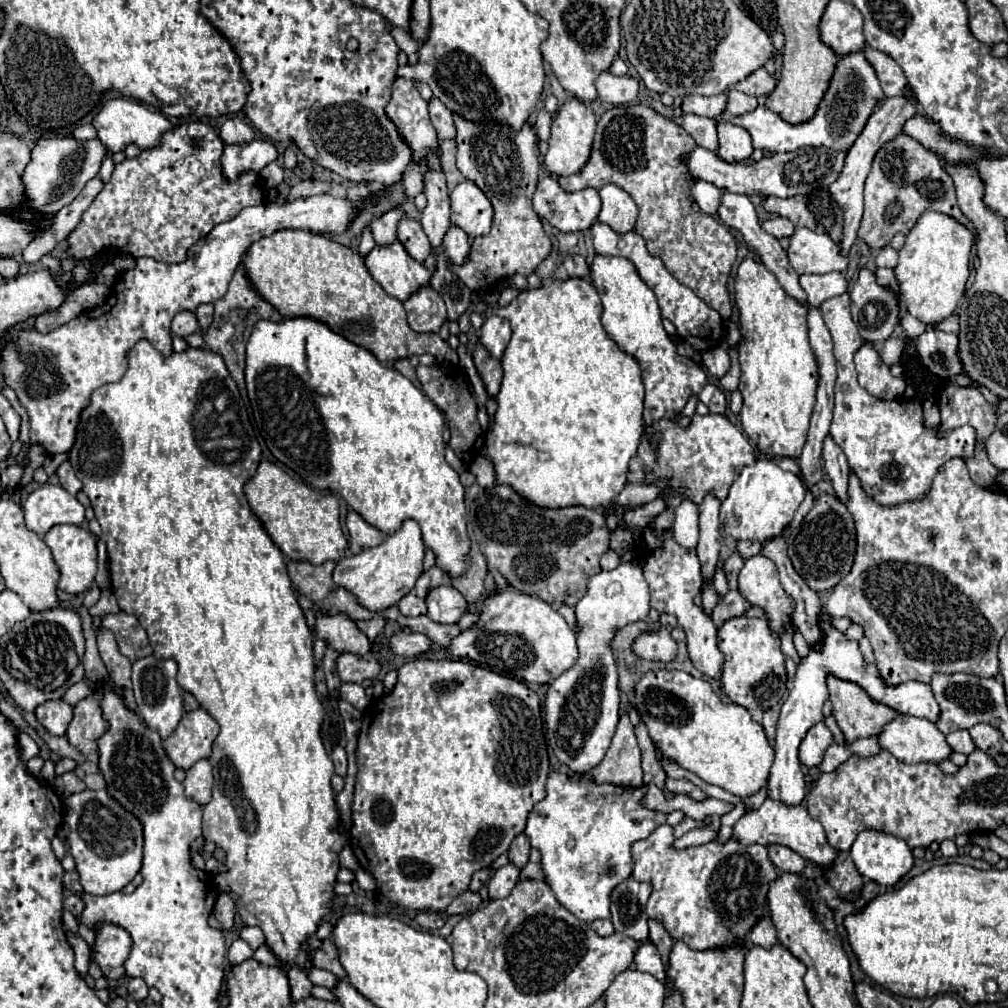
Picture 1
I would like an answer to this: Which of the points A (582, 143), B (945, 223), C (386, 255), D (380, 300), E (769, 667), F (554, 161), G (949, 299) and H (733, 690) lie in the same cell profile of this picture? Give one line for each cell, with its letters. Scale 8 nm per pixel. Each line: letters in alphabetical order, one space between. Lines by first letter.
A F
B G
C
D
E H

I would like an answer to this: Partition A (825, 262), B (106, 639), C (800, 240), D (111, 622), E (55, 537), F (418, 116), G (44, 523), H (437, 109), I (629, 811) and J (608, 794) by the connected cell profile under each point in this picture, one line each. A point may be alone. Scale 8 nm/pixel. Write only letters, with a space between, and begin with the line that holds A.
A C
B
D
E
F
G
H
I J

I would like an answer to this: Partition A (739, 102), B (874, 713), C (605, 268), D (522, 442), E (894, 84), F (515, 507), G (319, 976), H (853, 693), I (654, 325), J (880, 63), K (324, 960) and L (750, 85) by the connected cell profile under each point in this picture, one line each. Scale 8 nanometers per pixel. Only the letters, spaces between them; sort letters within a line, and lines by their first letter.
A
B H
C I
D
E J
F
G
K
L

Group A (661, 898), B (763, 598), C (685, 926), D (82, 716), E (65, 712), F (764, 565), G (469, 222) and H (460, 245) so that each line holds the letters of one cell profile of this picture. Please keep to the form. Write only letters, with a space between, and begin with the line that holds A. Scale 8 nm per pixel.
A C
B F
D
E
G
H

